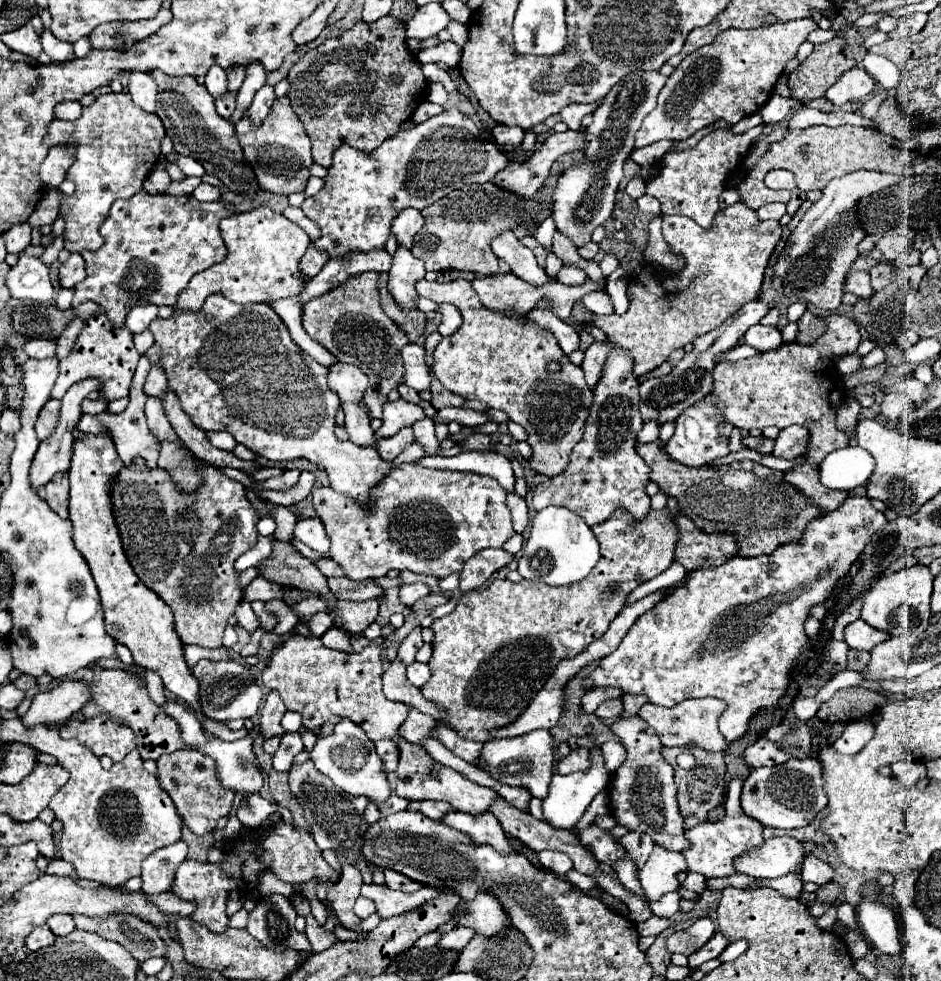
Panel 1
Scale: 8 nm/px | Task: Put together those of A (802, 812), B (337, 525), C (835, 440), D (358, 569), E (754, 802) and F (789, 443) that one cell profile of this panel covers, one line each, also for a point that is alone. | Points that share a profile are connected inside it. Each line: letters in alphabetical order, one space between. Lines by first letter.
A E
B D
C
F

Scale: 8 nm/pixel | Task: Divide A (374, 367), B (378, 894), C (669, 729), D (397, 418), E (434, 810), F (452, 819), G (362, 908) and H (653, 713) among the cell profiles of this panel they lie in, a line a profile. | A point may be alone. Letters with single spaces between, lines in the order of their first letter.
A
B
C H
D
E
F
G

